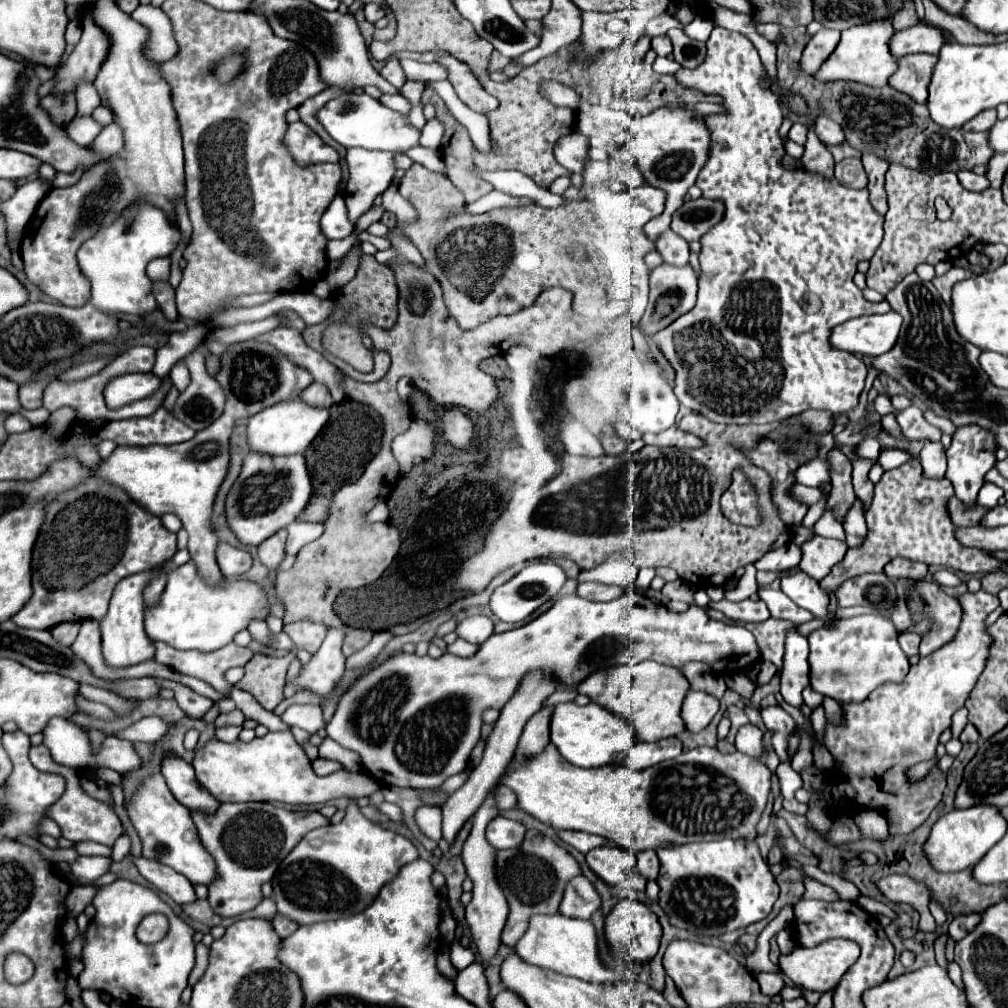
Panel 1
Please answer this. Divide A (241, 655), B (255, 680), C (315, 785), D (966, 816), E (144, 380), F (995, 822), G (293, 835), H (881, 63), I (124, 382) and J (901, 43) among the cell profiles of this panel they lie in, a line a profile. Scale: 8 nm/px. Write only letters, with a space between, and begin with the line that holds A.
A
B
C
D F
E I
G
H
J

